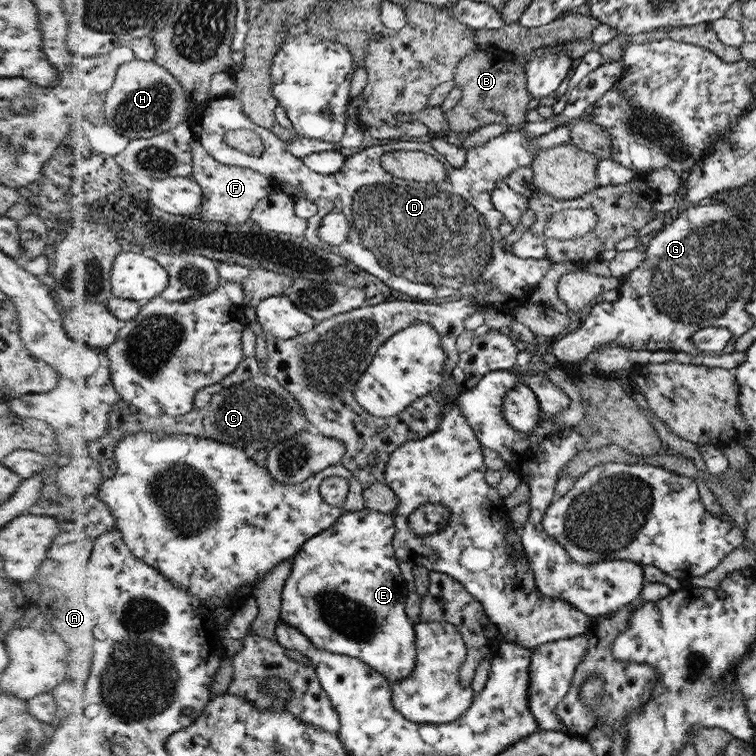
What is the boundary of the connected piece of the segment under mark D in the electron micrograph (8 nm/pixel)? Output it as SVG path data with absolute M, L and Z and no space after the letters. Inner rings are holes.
M234 95L218 99L209 99L204 104L197 104L195 111L187 118L187 124L190 125L196 139L202 142L202 146L208 149L208 153L214 156L216 160L229 166L252 168L257 172L262 172L271 176L274 180L282 182L284 185L294 185L304 190L304 198L319 206L318 215L310 220L310 228L306 238L322 248L322 237L320 237L320 228L322 228L322 218L332 211L340 211L348 220L350 233L348 239L338 248L332 246L328 248L334 254L344 256L346 260L354 262L358 268L364 272L370 272L372 276L378 276L386 286L408 294L412 298L420 298L426 302L440 302L442 300L458 301L467 298L474 302L476 307L496 309L501 313L513 316L515 310L528 304L528 297L535 286L544 278L544 275L550 270L551 261L548 258L541 259L523 259L516 257L509 251L503 243L501 225L505 222L505 214L498 209L492 200L494 189L497 188L500 181L506 181L508 176L512 175L523 167L531 167L534 157L528 149L529 138L526 137L524 128L517 131L508 131L501 134L486 144L479 144L467 149L467 160L464 168L454 168L444 156L442 156L431 143L422 143L418 141L394 140L393 143L384 145L374 145L366 147L362 152L346 157L344 165L340 171L332 175L322 175L315 172L306 165L302 157L295 156L289 149L289 143L282 140L278 135L269 131L267 128L256 124L246 112L244 101ZM253 129L258 132L264 140L266 152L262 156L252 156L240 149L234 148L226 138L231 130ZM391 151L422 151L437 158L446 170L446 179L442 183L418 184L413 182L404 182L402 179L395 178L382 168L382 156ZM484 283L490 283L491 288L488 293L480 293L480 287Z

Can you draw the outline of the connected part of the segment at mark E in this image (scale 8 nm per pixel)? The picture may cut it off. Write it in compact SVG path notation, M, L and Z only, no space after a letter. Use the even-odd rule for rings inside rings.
M372 508L346 511L332 527L322 531L295 555L294 570L286 585L281 620L301 628L308 639L326 652L357 657L380 672L389 683L413 675L417 663L417 636L414 624L404 612L407 585L394 558L392 536L396 536L394 516ZM308 574L322 574L322 580L302 580Z

